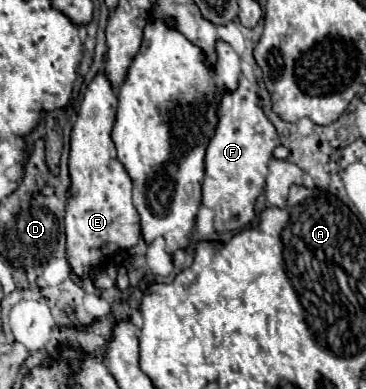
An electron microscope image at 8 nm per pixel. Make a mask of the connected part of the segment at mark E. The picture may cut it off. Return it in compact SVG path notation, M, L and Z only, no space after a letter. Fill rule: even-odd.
M96 76L82 98L78 120L72 128L70 136L70 180L72 180L72 196L68 200L66 208L66 260L72 268L72 272L78 278L90 278L90 270L108 262L114 254L122 250L130 250L140 240L140 216L132 204L132 178L124 170L124 166L116 158L116 148L110 138L110 130L116 118L116 92L112 90L106 76Z

